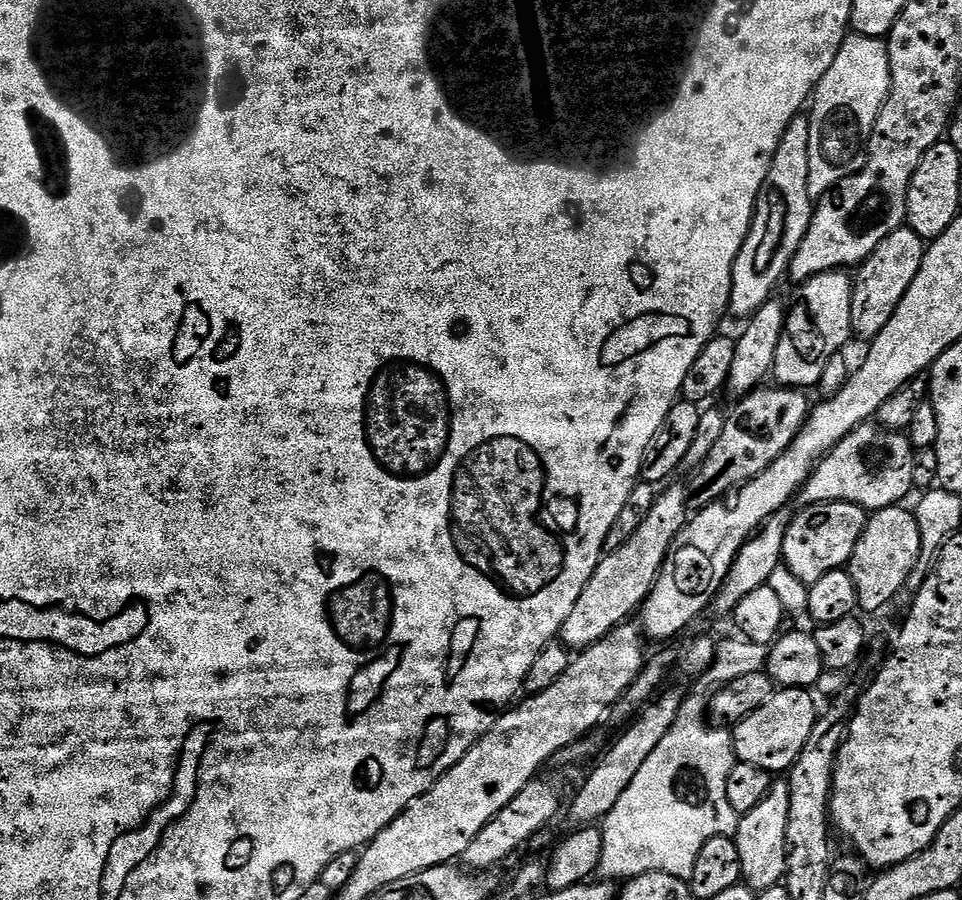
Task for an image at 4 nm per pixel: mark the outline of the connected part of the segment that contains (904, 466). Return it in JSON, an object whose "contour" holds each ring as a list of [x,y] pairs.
{"contour":[[[876,422],[859,424],[812,469],[812,475],[802,489],[803,503],[857,504],[869,513],[899,505],[914,488],[916,453],[917,449],[912,447],[904,432],[893,432]]]}

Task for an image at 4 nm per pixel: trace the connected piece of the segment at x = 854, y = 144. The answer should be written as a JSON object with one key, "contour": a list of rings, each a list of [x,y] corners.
{"contour":[[[849,35],[838,50],[830,70],[816,85],[810,100],[810,194],[814,198],[823,198],[846,178],[858,174],[868,161],[868,143],[880,111],[888,100],[888,91],[892,85],[888,46],[883,39],[875,36]]]}

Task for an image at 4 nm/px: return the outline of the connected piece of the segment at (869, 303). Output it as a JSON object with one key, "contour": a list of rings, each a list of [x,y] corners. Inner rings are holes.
{"contour":[[[910,227],[894,230],[894,234],[886,234],[882,242],[859,265],[852,286],[852,334],[858,341],[871,342],[882,334],[886,322],[894,318],[894,310],[898,310],[898,302],[906,298],[906,290],[914,286],[914,278],[918,278],[918,270],[922,270],[926,242]]]}

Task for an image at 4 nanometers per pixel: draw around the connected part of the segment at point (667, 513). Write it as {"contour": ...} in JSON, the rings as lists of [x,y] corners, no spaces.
{"contour":[[[671,484],[657,495],[654,510],[646,514],[646,522],[638,526],[634,538],[630,538],[626,546],[618,546],[618,550],[600,557],[590,582],[586,582],[570,618],[566,618],[560,631],[559,639],[565,648],[583,650],[594,646],[609,636],[619,624],[625,623],[631,617],[628,615],[635,608],[637,611],[647,600],[660,571],[664,569],[672,543],[690,519],[689,489],[685,485],[683,488],[680,484]]]}

